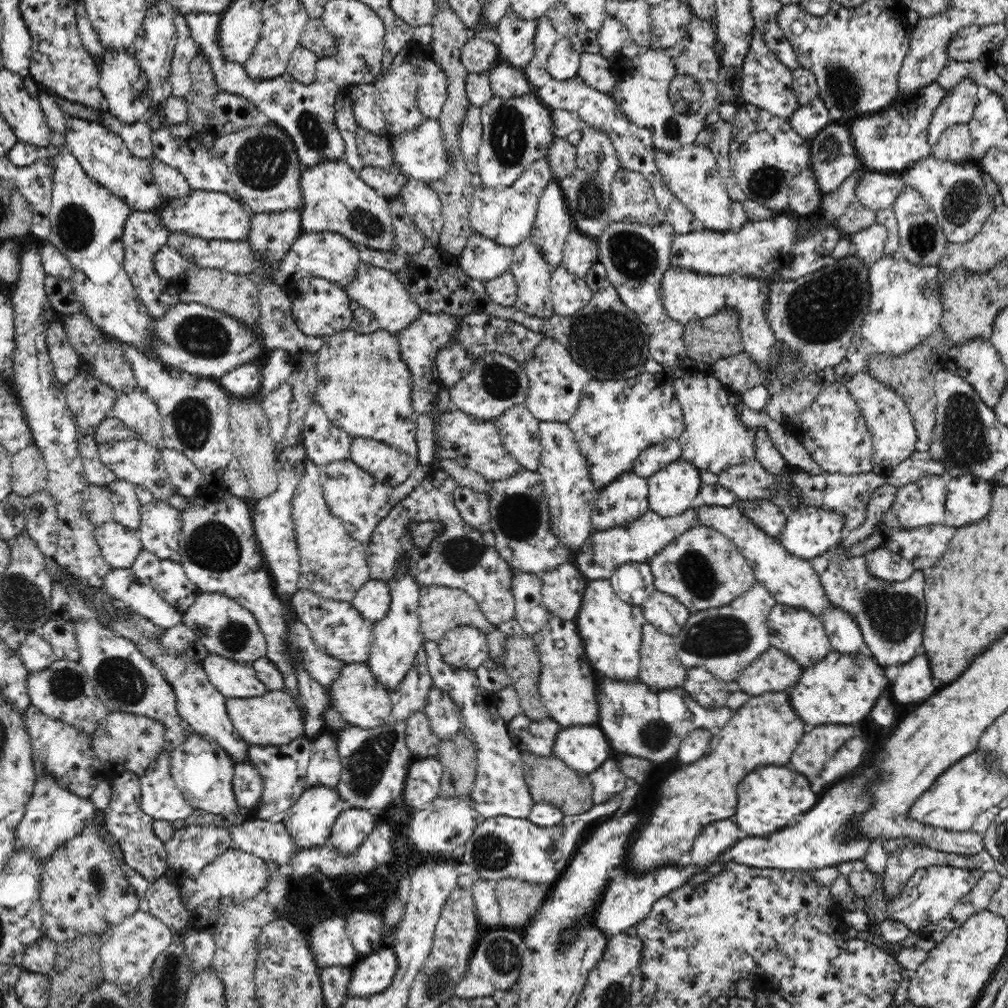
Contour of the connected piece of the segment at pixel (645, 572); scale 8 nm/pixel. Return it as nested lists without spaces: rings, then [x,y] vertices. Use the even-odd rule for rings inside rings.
[[[648,563],[618,564],[612,570],[608,581],[620,600],[634,606],[641,606],[655,591]]]

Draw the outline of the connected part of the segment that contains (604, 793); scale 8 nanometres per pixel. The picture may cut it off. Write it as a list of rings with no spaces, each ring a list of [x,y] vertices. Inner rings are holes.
[[[616,756],[606,759],[601,766],[589,774],[592,784],[592,802],[604,804],[624,789],[627,777],[619,768]]]

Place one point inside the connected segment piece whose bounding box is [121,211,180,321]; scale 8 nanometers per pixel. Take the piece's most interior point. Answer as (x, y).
(144, 234)

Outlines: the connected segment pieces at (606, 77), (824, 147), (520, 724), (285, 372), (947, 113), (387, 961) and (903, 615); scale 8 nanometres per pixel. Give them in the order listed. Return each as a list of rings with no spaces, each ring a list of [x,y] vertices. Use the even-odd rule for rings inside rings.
[[[583,52],[578,74],[583,82],[592,88],[610,95],[616,86],[616,73],[610,67],[611,59],[604,58],[601,53]]]
[[[829,123],[809,141],[811,168],[822,194],[836,190],[856,168],[864,168],[850,136],[846,127]]]
[[[523,714],[506,722],[509,740],[520,754],[530,753],[538,757],[552,756],[556,734],[562,729],[552,719],[534,722]]]
[[[282,348],[270,350],[268,362],[266,362],[261,371],[262,382],[260,382],[258,392],[254,392],[254,394],[250,394],[249,396],[241,396],[224,390],[224,395],[226,395],[229,402],[238,399],[238,401],[260,404],[265,396],[268,396],[268,394],[276,390],[288,379],[293,370],[289,361],[290,353],[287,350]]]
[[[970,78],[961,80],[942,99],[940,106],[936,106],[928,122],[928,136],[926,141],[932,148],[940,135],[955,124],[967,124],[972,118],[976,106],[977,84]]]
[[[384,945],[378,951],[361,957],[361,959],[351,967],[350,982],[348,982],[347,992],[344,1002],[340,1007],[352,997],[372,997],[386,990],[392,982],[396,970],[396,955],[394,949],[389,945]]]
[[[826,551],[811,560],[811,565],[817,572],[822,586],[825,588],[829,603],[850,617],[856,619],[856,625],[862,633],[864,643],[872,653],[872,659],[888,668],[894,664],[904,664],[919,653],[924,626],[924,578],[926,572],[914,571],[908,580],[902,582],[888,582],[880,580],[870,574],[865,557],[844,557],[842,551]]]

